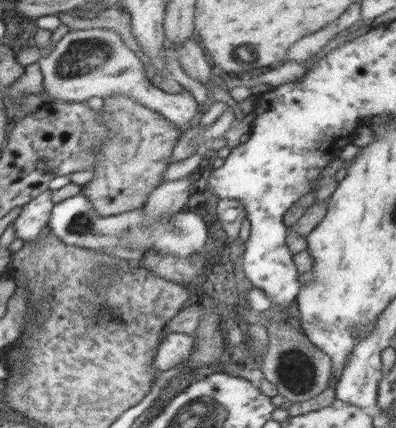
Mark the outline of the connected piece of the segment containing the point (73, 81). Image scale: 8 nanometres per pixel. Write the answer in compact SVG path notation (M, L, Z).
M111 29L70 30L52 53L42 56L38 63L43 75L43 91L63 103L75 101L81 106L90 97L104 99L124 94L184 128L200 110L190 91L184 89L181 94L168 94L154 86L146 77L142 60L122 42L120 34Z

